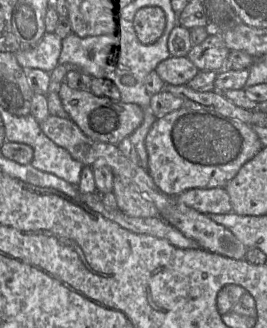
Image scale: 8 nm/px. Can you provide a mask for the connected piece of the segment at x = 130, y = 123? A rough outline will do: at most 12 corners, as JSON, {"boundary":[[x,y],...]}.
{"boundary":[[72,89],[58,95],[91,139],[117,145],[143,122],[136,104]]}

